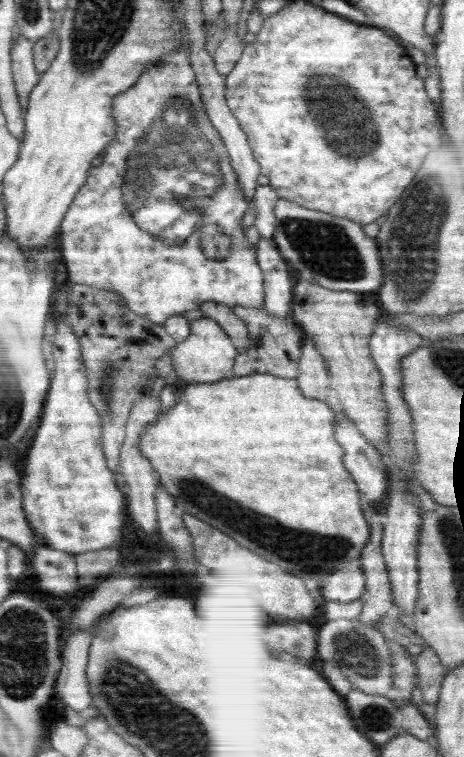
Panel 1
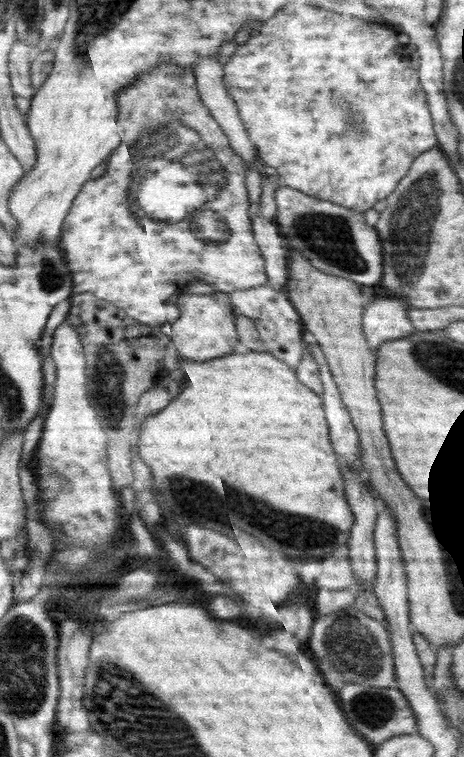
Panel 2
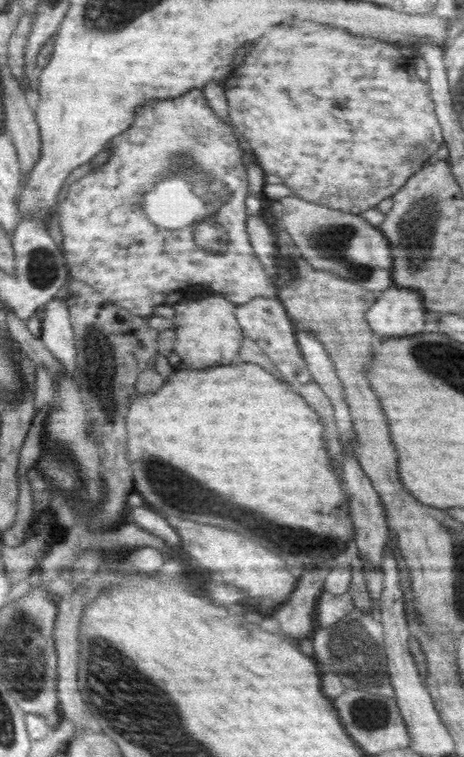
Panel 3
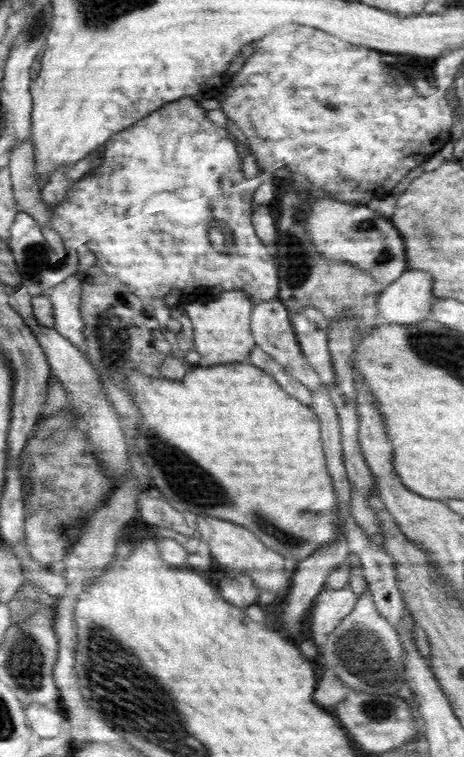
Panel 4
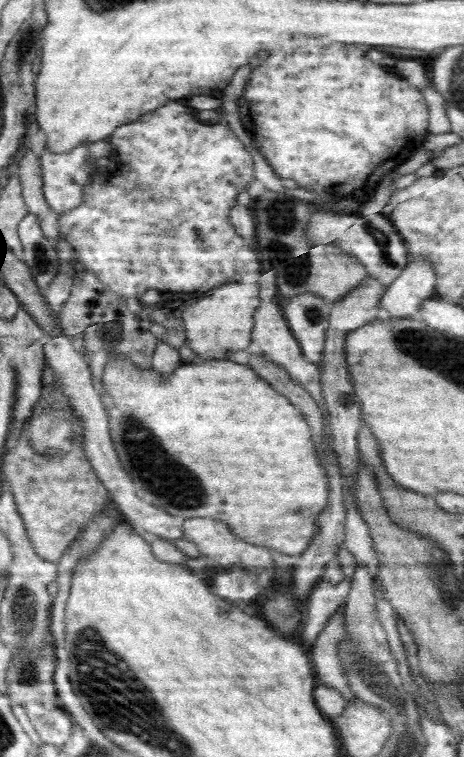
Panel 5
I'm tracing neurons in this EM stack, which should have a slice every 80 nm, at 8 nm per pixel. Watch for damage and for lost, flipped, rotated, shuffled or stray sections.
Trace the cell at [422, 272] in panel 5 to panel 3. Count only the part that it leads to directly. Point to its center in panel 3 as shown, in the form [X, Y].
[400, 312]

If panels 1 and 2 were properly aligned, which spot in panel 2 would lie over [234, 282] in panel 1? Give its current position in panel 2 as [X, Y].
[231, 264]

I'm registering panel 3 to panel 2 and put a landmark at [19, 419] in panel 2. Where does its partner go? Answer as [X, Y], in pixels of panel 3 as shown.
[17, 413]

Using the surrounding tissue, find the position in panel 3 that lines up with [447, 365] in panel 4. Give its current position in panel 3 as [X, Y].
[441, 373]

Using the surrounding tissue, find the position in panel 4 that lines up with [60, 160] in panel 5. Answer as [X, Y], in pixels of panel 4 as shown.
[57, 163]

